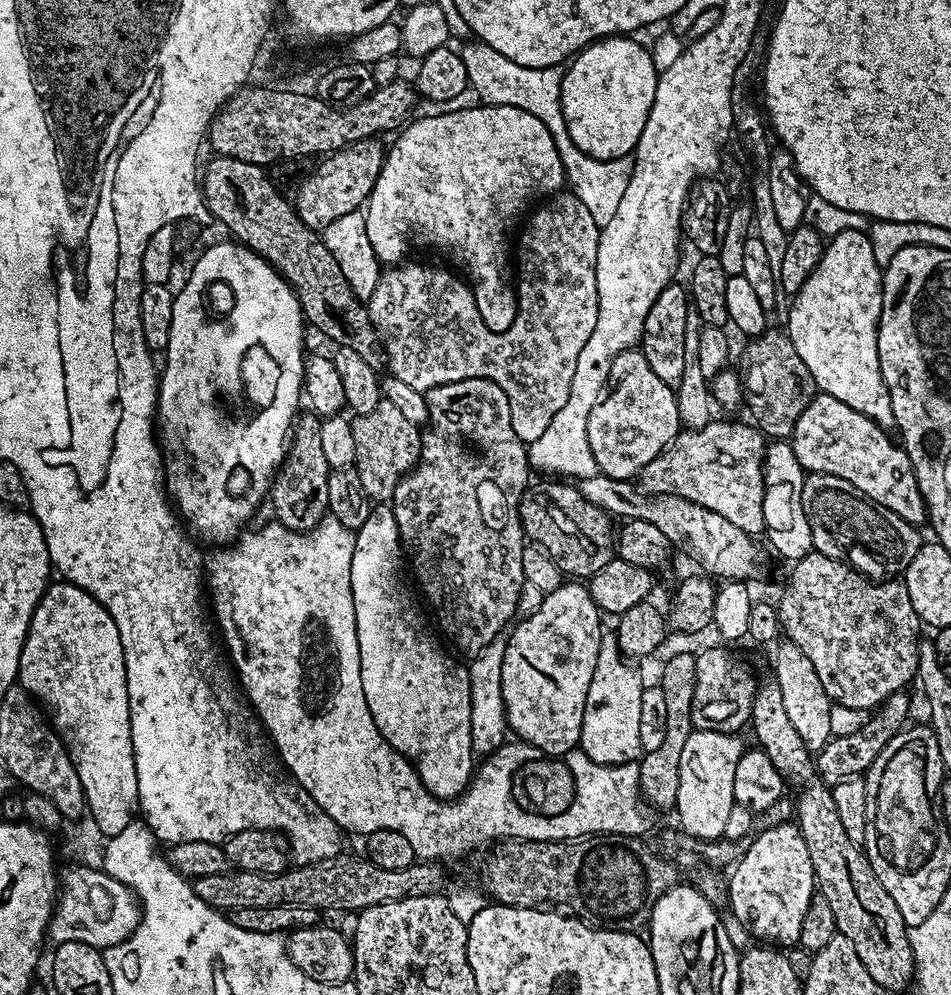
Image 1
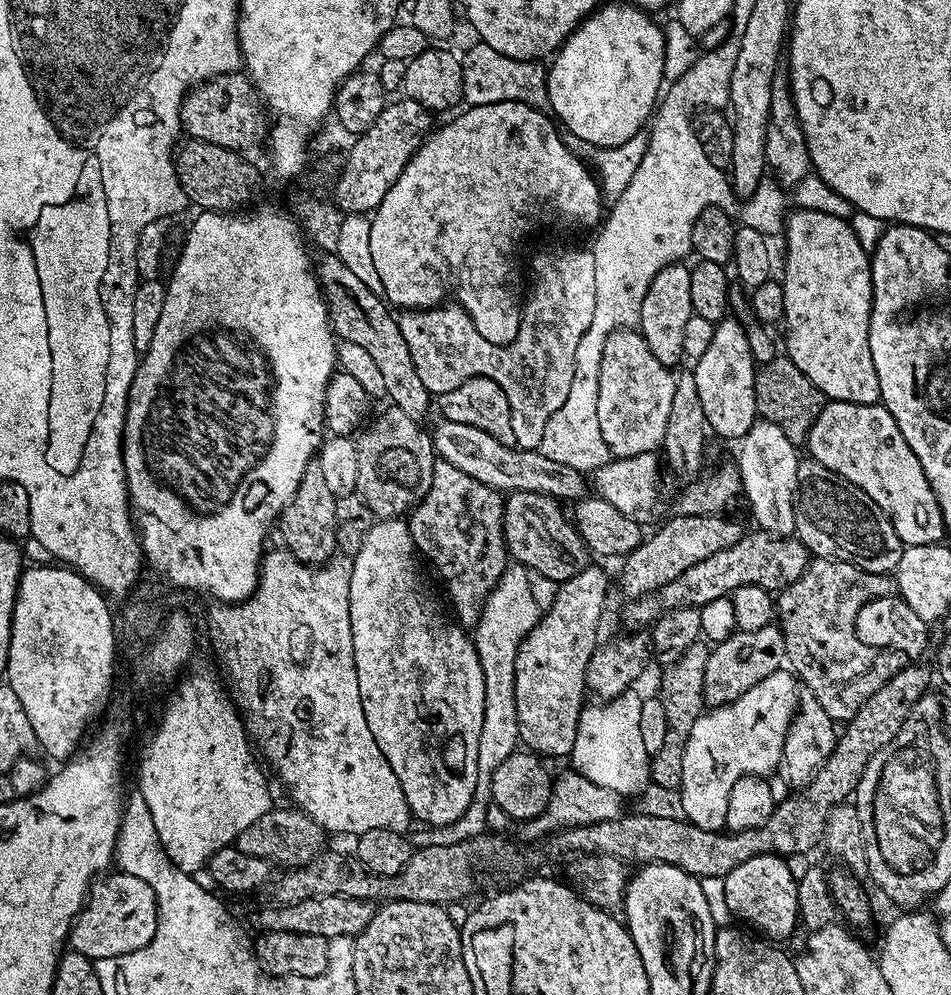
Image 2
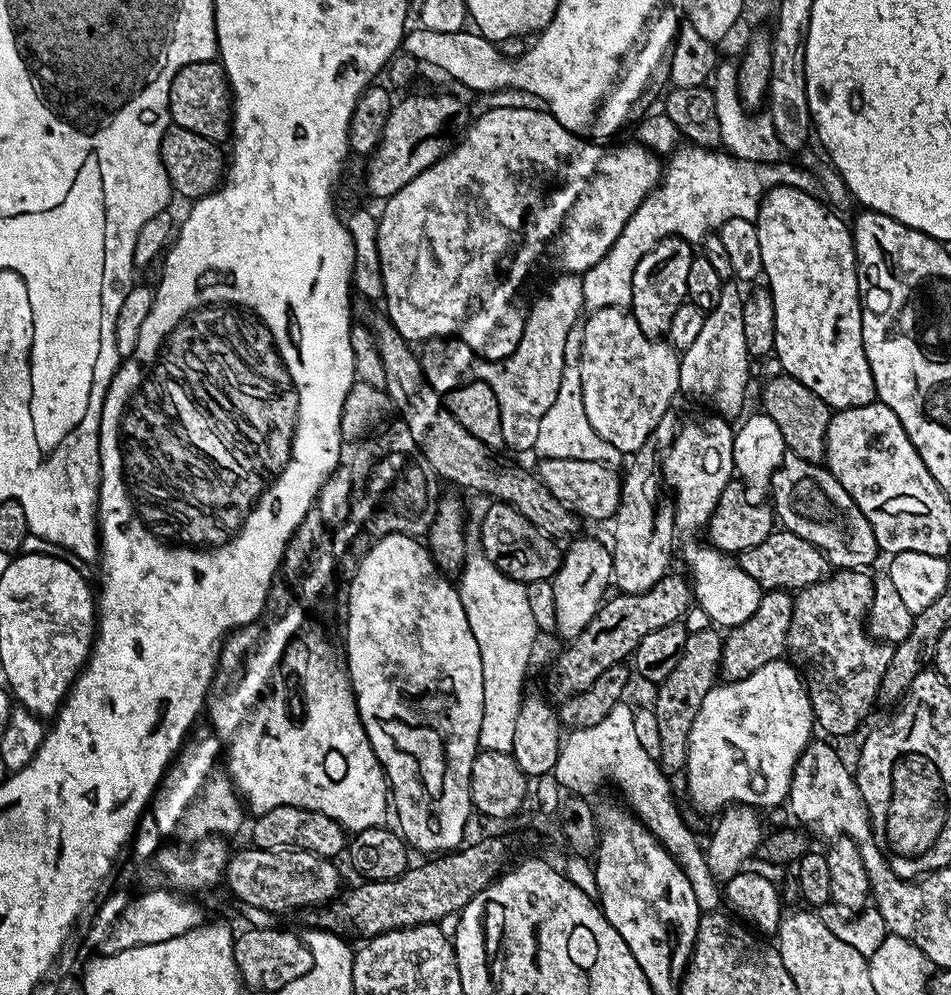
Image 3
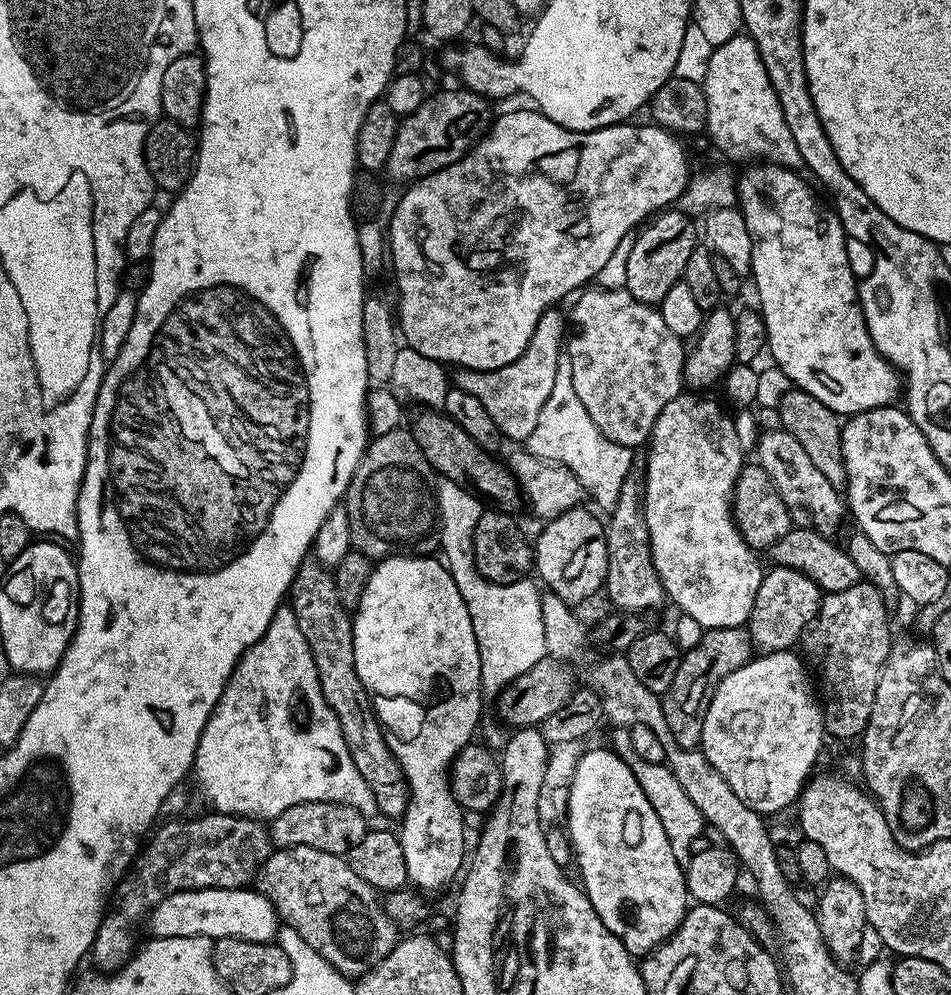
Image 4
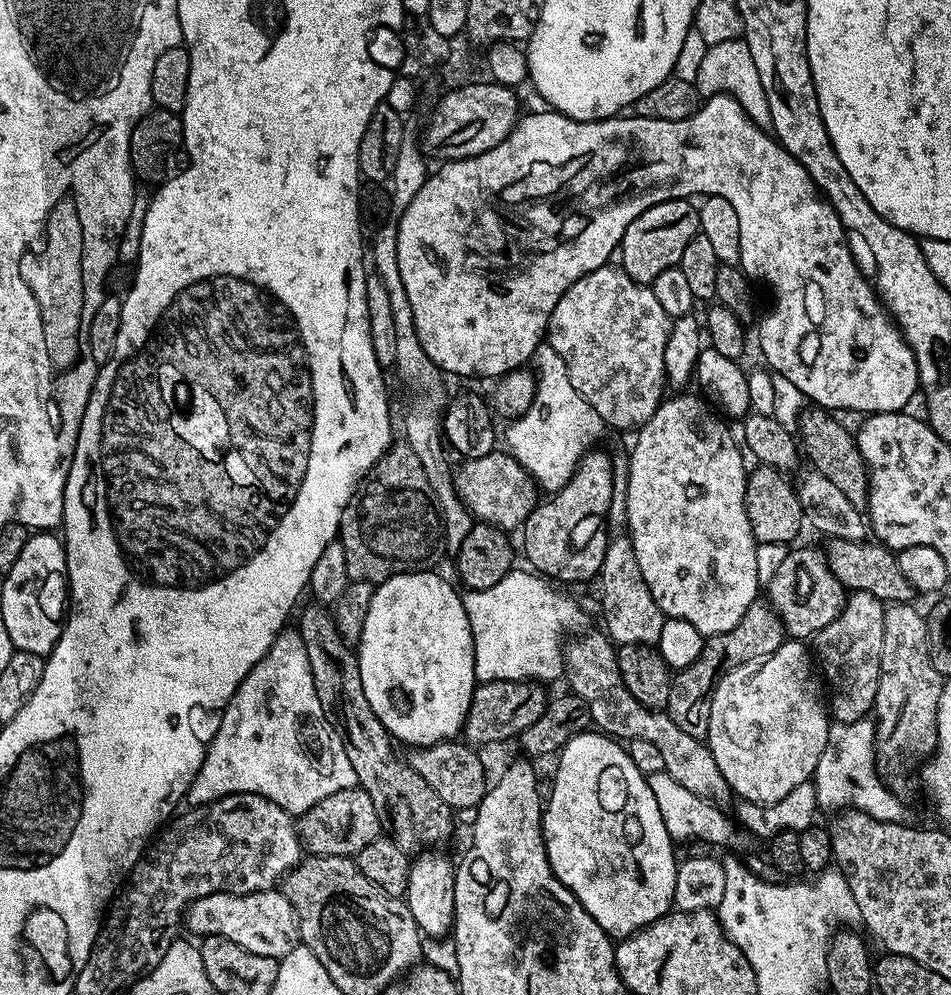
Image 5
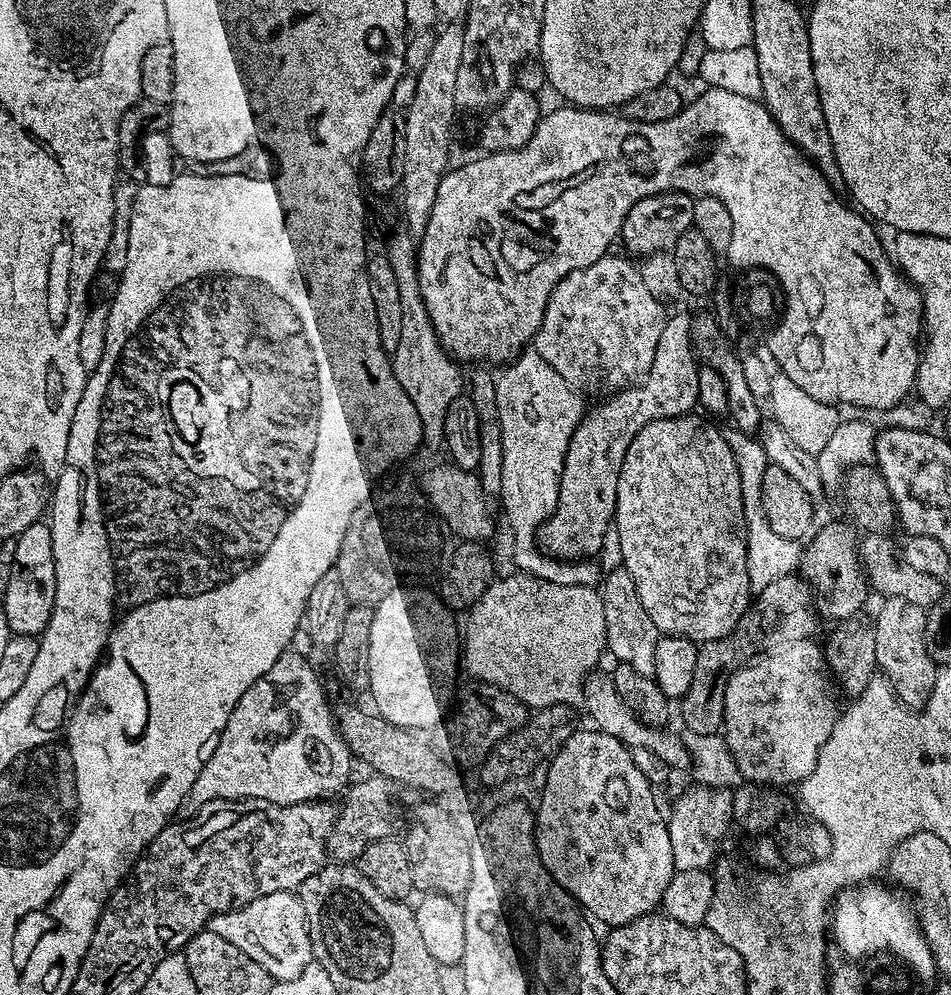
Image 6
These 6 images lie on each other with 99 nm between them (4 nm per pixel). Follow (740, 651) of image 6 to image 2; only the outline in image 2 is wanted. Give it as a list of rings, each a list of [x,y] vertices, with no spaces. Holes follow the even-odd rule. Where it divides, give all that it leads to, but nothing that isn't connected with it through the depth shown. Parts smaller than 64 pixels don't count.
[[[697,642],[694,646],[675,657],[672,664],[664,668],[662,682],[658,685],[658,695],[662,707],[666,709],[666,742],[650,756],[651,783],[663,788],[679,789],[682,782],[682,754],[686,750],[686,742],[690,738],[690,730],[694,730],[694,722],[705,711],[704,679],[706,678],[706,662],[709,645]]]

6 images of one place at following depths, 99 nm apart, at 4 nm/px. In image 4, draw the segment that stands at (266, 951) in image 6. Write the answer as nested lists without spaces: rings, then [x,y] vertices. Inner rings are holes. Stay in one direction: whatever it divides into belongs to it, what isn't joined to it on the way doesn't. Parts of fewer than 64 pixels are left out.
[[[251,887],[242,888],[195,888],[185,892],[175,892],[158,906],[154,906],[146,917],[146,928],[152,931],[153,937],[162,940],[195,940],[197,938],[207,938],[213,942],[222,938],[242,938],[250,942],[262,942],[267,944],[275,941],[278,936],[278,917],[274,906],[269,902],[259,890]]]

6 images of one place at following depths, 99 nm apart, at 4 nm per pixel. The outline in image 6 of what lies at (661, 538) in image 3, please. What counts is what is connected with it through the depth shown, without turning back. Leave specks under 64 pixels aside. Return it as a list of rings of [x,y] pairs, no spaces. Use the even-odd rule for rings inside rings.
[[[616,566],[603,573],[602,583],[598,588],[600,597],[602,598],[602,610],[606,614],[606,638],[608,643],[606,645],[607,651],[612,652],[613,661],[621,664],[629,664],[634,666],[634,670],[638,670],[642,674],[652,676],[654,670],[654,646],[658,646],[661,633],[654,626],[650,614],[646,614],[646,609],[642,607],[642,598],[638,598],[638,590],[634,586],[634,578],[630,578],[630,574],[623,566]]]

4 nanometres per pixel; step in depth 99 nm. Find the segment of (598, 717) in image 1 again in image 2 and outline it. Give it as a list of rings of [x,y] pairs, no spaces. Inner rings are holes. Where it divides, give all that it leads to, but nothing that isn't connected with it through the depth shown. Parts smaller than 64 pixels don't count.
[[[629,690],[618,698],[603,701],[599,707],[600,720],[593,719],[584,732],[576,732],[570,753],[571,767],[578,774],[590,778],[596,786],[614,790],[621,798],[635,797],[650,783],[650,754],[638,731],[638,722],[642,718],[641,693]]]

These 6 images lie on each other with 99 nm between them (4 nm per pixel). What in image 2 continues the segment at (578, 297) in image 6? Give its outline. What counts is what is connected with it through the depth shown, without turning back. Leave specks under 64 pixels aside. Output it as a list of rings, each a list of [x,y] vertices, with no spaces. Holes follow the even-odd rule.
[[[621,330],[606,338],[606,350],[602,350],[602,370],[598,374],[598,426],[602,426],[602,438],[606,438],[606,446],[613,457],[656,452],[663,445],[675,389],[676,376],[673,369],[662,366],[662,362],[650,354],[650,346],[646,346],[639,331]]]

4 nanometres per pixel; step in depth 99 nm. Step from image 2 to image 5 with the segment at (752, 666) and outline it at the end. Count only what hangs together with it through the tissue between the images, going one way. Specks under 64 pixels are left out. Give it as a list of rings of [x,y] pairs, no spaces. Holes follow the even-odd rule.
[[[793,547],[782,558],[782,566],[774,573],[774,578],[766,586],[766,600],[772,605],[777,618],[784,623],[784,631],[793,640],[807,641],[817,634],[844,608],[846,589],[828,569],[828,557],[816,548]]]

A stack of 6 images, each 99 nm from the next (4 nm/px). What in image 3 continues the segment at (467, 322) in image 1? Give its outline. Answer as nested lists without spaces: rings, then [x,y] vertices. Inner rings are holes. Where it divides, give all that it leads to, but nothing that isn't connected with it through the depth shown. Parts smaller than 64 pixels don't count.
[[[560,274],[555,277],[557,280],[537,298],[536,301],[531,301],[530,307],[527,309],[524,317],[524,329],[522,330],[522,338],[518,342],[518,346],[514,350],[514,354],[510,354],[504,360],[486,360],[478,358],[474,350],[470,350],[470,346],[466,346],[464,342],[455,338],[441,338],[438,340],[427,341],[423,345],[424,349],[419,349],[418,355],[420,358],[420,365],[422,370],[426,374],[426,382],[430,382],[430,386],[436,392],[441,394],[447,394],[450,390],[454,390],[458,386],[463,384],[469,384],[475,380],[481,380],[486,382],[486,386],[490,386],[494,390],[494,394],[498,398],[498,410],[502,414],[502,438],[504,439],[504,448],[510,450],[513,448],[516,452],[529,452],[531,453],[535,449],[536,443],[538,442],[538,425],[542,423],[542,414],[546,414],[546,410],[550,410],[550,406],[554,406],[554,398],[558,398],[558,386],[562,386],[562,374],[564,373],[564,359],[568,353],[570,347],[570,341],[568,339],[572,336],[572,331],[577,331],[578,325],[581,323],[582,315],[580,311],[583,310],[584,304],[586,304],[586,298],[582,294],[582,279],[576,274]]]

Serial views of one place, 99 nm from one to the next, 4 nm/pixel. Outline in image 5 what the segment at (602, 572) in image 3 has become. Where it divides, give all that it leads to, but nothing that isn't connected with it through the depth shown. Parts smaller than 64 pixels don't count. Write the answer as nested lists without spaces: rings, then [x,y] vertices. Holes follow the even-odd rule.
[[[600,450],[585,452],[570,482],[551,493],[545,504],[537,503],[522,525],[524,556],[549,581],[561,580],[564,584],[595,581],[602,558],[606,558],[610,531],[604,519],[612,508],[612,460],[606,453],[596,451]]]

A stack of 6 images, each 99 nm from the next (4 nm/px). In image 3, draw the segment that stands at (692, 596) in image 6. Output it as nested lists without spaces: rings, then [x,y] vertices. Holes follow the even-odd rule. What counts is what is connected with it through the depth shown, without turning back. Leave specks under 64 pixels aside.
[[[707,414],[692,420],[681,427],[675,442],[664,457],[663,479],[672,488],[676,488],[674,519],[677,529],[683,532],[696,532],[705,527],[716,513],[718,498],[722,490],[734,478],[734,428],[724,417]],[[707,542],[688,544],[684,548],[684,560],[688,563],[687,575],[694,585],[695,603],[708,612],[713,625],[724,630],[737,628],[758,610],[762,595],[760,584],[754,582],[729,553],[720,552]]]

